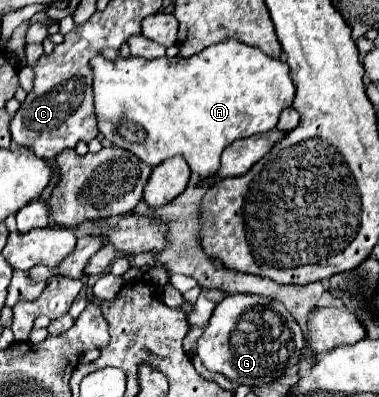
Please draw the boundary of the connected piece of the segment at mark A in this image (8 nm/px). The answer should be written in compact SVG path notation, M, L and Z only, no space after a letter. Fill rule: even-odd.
M226 39L218 45L204 49L188 59L142 59L142 57L116 57L104 59L96 55L90 61L94 75L94 111L98 131L116 147L128 149L144 163L156 167L168 157L184 155L194 179L208 179L220 167L220 155L232 141L250 137L262 131L270 131L278 123L282 109L294 101L294 83L288 75L286 61L272 59L256 47Z

